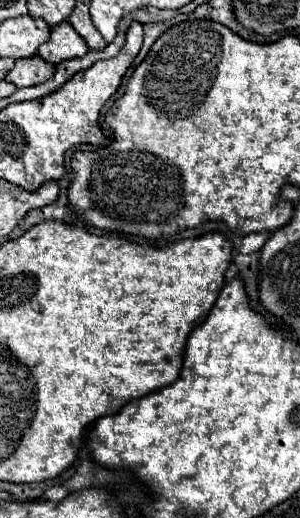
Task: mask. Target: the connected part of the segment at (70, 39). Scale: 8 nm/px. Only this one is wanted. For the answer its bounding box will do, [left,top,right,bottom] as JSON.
[38,23,88,65]

